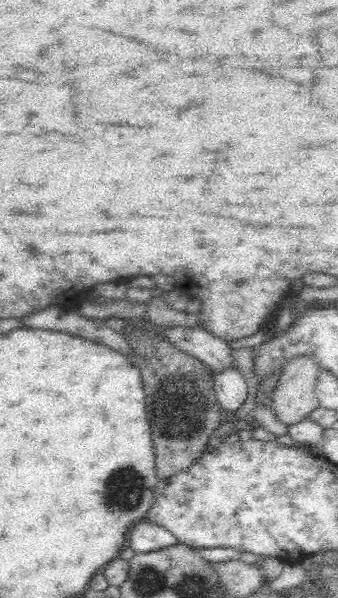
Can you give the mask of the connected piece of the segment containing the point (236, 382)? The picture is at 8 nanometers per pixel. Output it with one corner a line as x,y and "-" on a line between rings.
228,369
217,374
215,392
226,411
238,412
248,400
249,386
238,371

